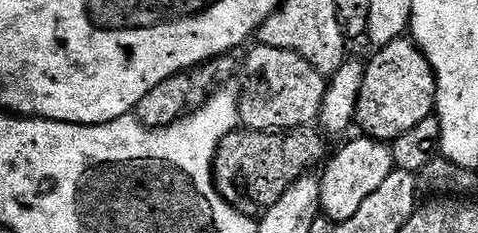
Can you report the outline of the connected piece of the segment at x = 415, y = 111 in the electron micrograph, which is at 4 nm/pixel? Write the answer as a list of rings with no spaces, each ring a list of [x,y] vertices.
[[[407,36],[393,40],[374,53],[371,63],[368,61],[363,71],[354,125],[360,126],[366,137],[378,138],[380,142],[389,144],[432,117],[435,110],[435,73],[431,71],[426,56]]]

